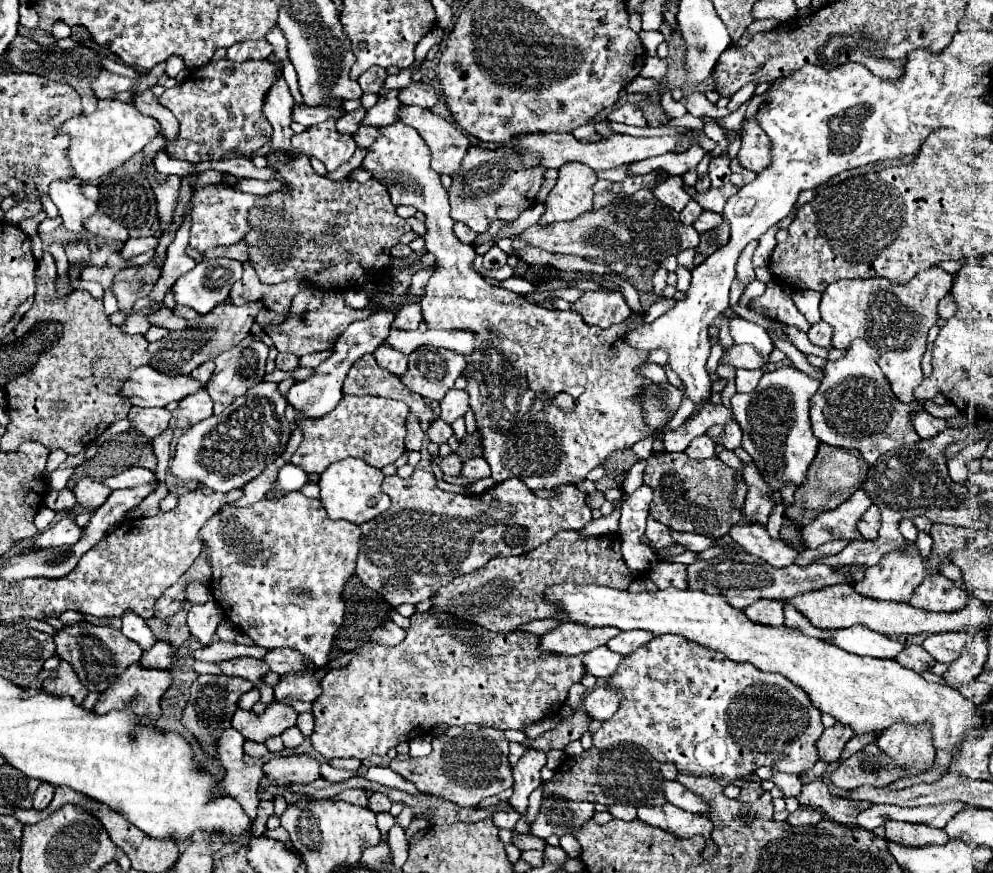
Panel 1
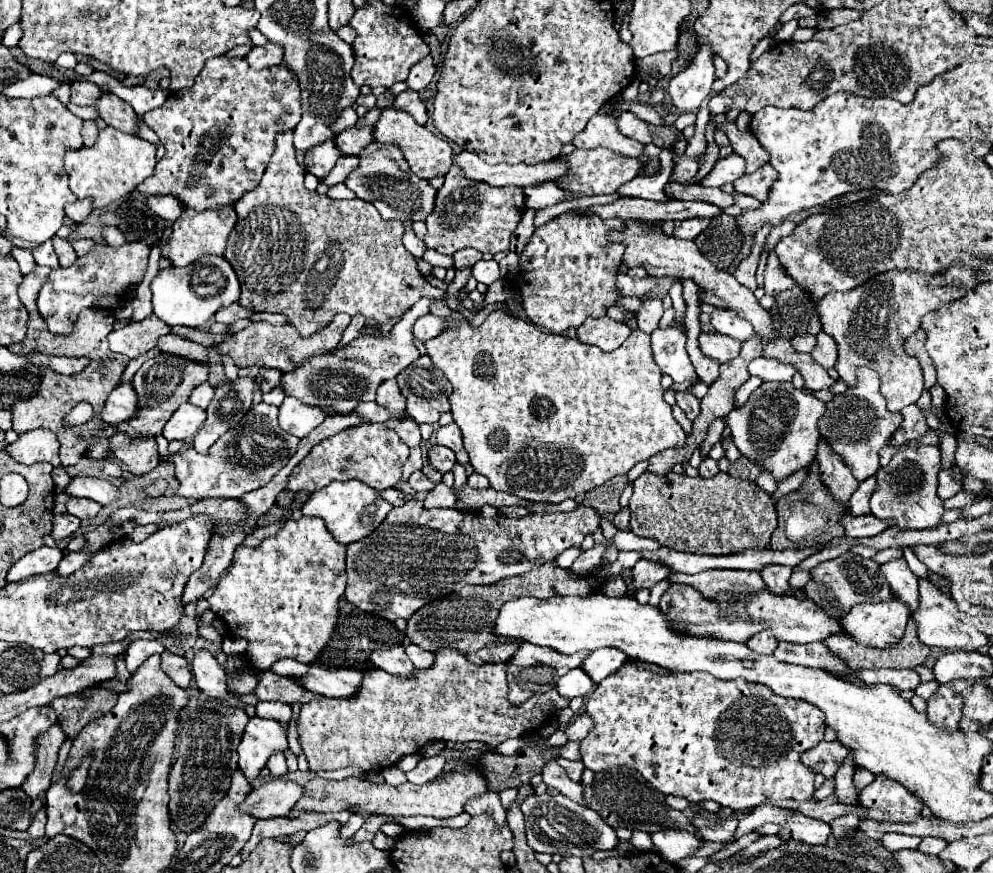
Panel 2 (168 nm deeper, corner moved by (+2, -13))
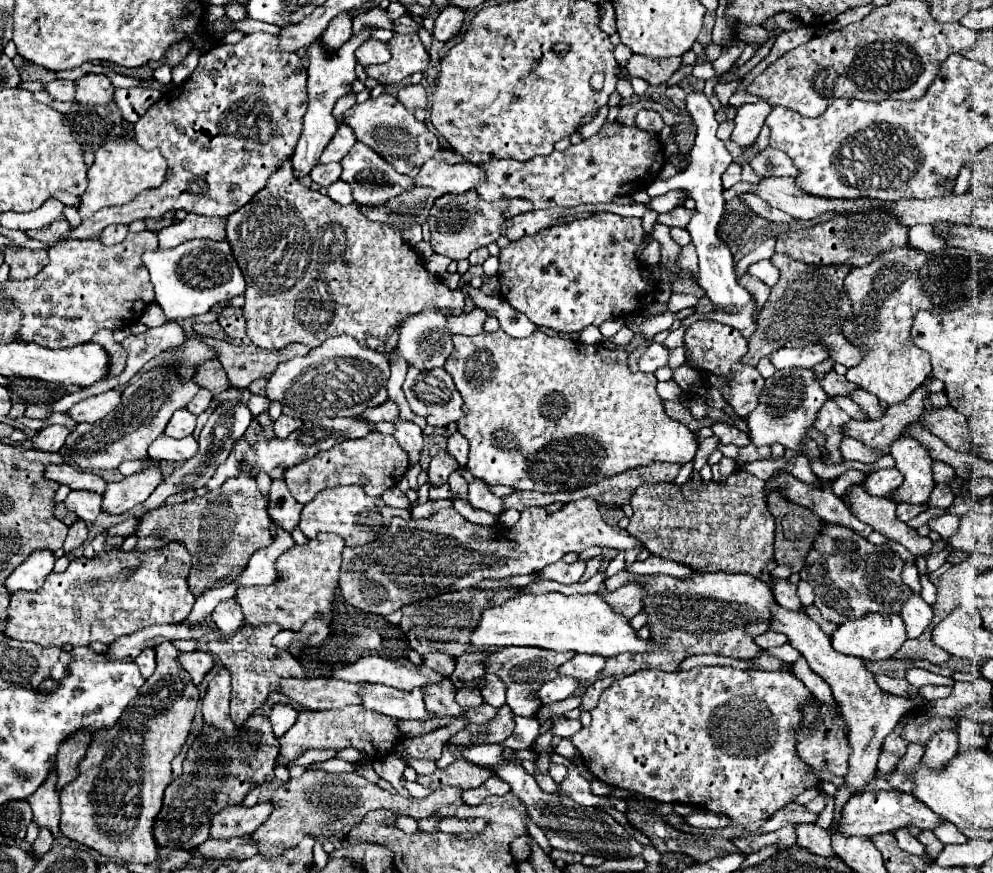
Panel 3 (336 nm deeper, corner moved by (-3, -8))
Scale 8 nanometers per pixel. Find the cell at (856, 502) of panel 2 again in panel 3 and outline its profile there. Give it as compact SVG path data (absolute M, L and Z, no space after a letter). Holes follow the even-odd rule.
M885 468L885 470L877 470L871 472L865 478L865 492L871 496L885 496L891 490L895 490L899 484L903 482L903 476L899 476L899 472L895 472L895 468Z

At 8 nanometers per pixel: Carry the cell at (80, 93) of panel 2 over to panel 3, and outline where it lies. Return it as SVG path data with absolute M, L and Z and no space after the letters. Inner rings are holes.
M53 80L49 84L45 84L45 90L55 98L55 100L73 100L75 96L75 82L71 80Z

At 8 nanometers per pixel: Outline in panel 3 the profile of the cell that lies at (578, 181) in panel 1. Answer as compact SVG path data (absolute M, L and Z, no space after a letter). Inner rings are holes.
M595 212L587 218L577 218L567 224L545 228L535 236L525 236L511 242L499 254L501 296L533 324L553 328L557 332L581 332L585 326L599 326L609 318L639 312L655 300L653 286L643 280L637 248L643 242L641 218L625 218L611 212Z

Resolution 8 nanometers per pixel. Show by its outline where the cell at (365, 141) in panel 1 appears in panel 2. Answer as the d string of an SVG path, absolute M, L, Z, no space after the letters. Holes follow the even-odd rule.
M352 155L352 157L342 157L342 159L336 161L334 169L332 169L326 177L320 179L320 183L328 185L328 187L338 185L338 183L342 183L342 181L350 175L350 171L352 171L356 165L358 165L358 157L354 157L354 155Z

